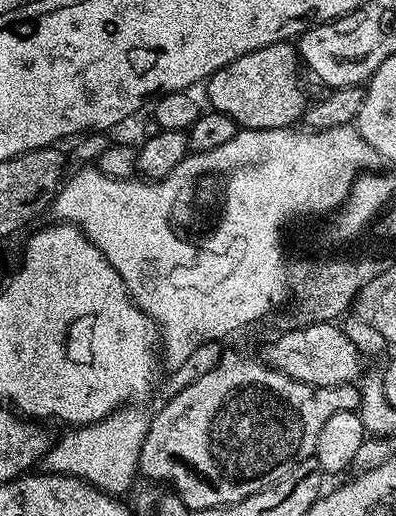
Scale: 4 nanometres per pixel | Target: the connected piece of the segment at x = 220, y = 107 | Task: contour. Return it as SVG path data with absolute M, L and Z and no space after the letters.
M284 42L282 44L270 44L265 46L261 50L253 50L249 54L245 54L241 58L237 58L233 62L229 62L229 66L225 66L221 70L217 70L208 76L205 81L205 89L207 88L207 100L214 111L225 114L229 118L233 118L233 122L239 128L252 128L253 130L269 130L270 128L290 128L298 125L303 119L303 109L305 107L305 101L303 101L303 92L299 89L299 68L301 72L301 61L296 48L296 45L291 42Z

